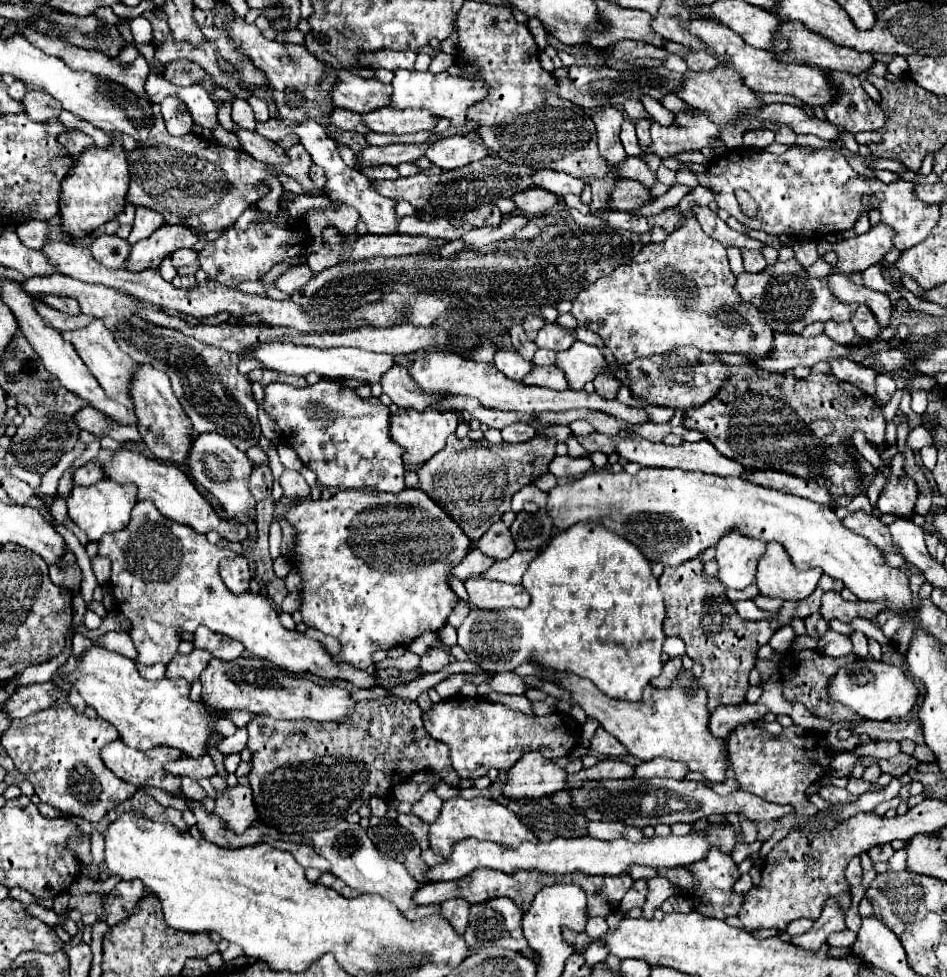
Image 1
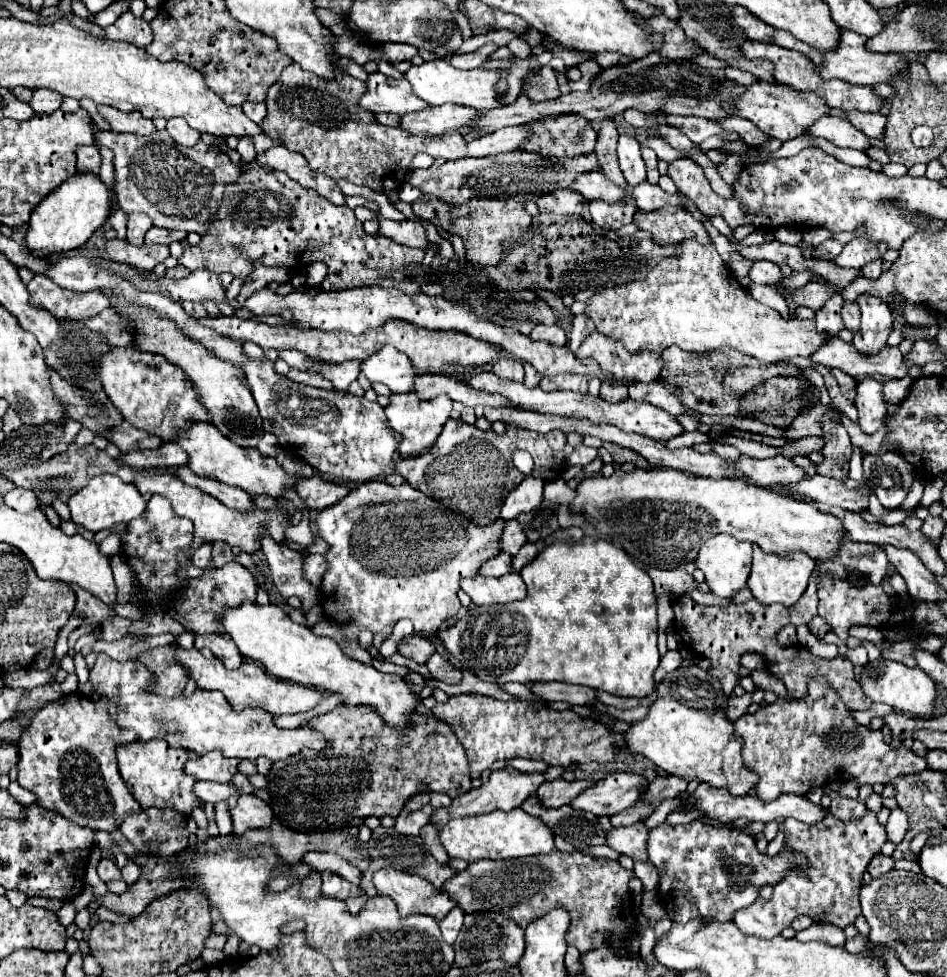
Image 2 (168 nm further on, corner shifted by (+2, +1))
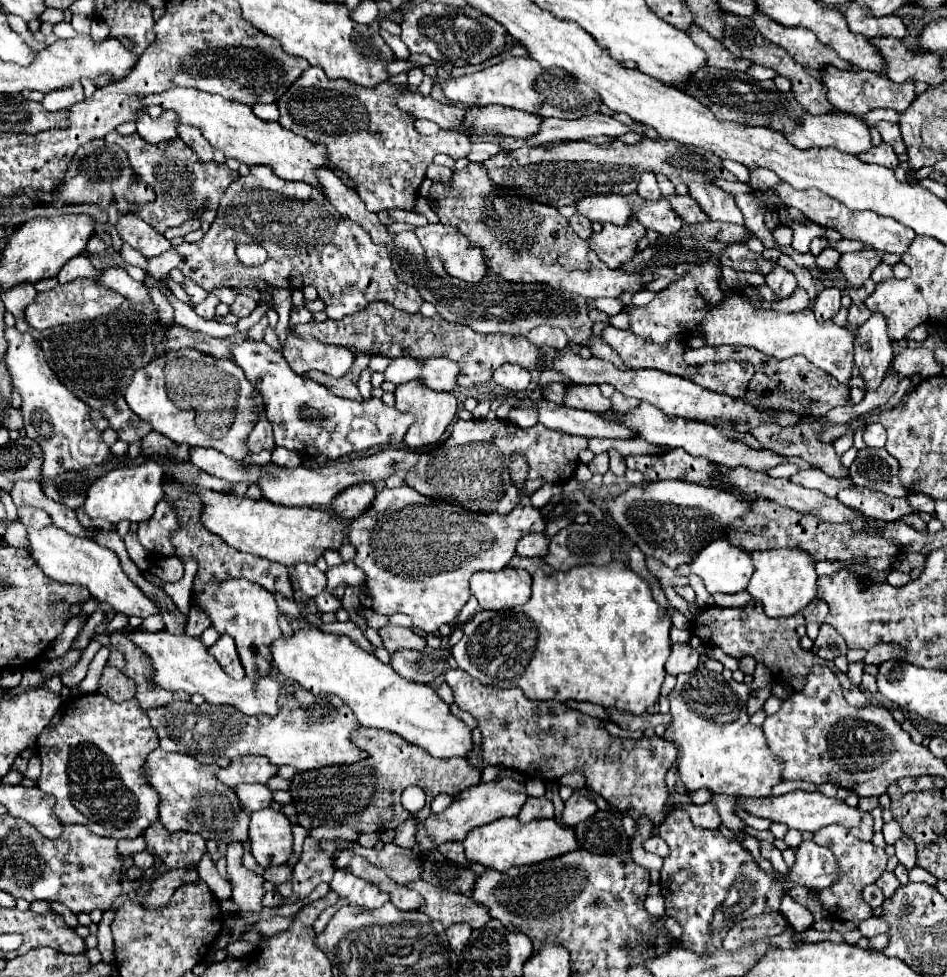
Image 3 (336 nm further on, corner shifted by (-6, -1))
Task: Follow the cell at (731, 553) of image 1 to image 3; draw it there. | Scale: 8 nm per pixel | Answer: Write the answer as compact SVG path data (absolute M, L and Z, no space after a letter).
M725 539L709 543L691 563L709 593L739 593L747 587L755 567L751 553L729 545Z

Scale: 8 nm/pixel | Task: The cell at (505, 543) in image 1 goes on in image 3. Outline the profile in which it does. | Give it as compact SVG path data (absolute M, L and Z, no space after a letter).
M529 533L519 539L517 555L521 557L543 557L547 553L549 539L543 533Z

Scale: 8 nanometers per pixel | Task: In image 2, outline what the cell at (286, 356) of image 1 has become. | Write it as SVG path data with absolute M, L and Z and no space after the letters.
M389 345L377 351L373 357L365 359L361 373L367 375L369 381L385 383L391 389L391 393L413 391L413 379L417 377L411 359L407 359L405 353Z

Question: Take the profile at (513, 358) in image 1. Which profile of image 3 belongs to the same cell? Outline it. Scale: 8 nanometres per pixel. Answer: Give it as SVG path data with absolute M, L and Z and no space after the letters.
M501 365L501 369L493 373L493 381L505 387L507 391L525 391L529 389L531 375L521 365Z

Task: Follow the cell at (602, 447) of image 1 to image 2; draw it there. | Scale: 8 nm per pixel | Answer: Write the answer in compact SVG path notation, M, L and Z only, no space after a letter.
M611 445L611 455L615 463L633 463L637 469L651 469L651 465L635 451L619 447L619 445Z

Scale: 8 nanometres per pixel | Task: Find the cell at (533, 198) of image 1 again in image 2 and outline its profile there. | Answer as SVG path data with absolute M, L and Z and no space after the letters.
M559 189L537 199L541 213L559 213L559 215L583 215L585 199L573 189Z

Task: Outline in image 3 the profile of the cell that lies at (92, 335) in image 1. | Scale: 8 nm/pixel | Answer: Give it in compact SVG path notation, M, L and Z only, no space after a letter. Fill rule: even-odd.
M183 349L183 353L171 351L161 359L155 357L147 365L139 367L133 375L133 381L125 389L125 401L135 415L151 423L157 433L169 437L171 441L185 443L191 447L213 447L231 459L241 459L245 457L245 453L249 453L245 449L245 437L249 437L253 425L259 420L257 411L265 410L263 399L231 359L215 359L195 349ZM171 369L175 375L175 385L169 383Z

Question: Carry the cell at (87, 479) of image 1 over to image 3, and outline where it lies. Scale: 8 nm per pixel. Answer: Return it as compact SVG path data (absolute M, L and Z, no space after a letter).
M191 447L189 451L191 451L189 461L193 465L197 465L199 469L207 471L209 475L221 477L229 483L247 483L247 481L253 481L253 477L257 477L257 473L253 473L253 469L249 469L249 471L239 469L235 459L229 459L229 457L225 457L223 453L215 451L215 449Z

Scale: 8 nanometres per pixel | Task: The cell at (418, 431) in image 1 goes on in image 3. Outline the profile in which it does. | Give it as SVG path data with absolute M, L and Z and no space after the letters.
M405 383L399 385L395 391L395 407L401 413L411 413L415 417L415 421L411 423L407 435L405 435L405 445L409 449L421 449L427 445L437 443L443 433L447 431L449 423L453 421L455 413L457 413L457 399L453 393L445 393L445 391L431 391L423 385L413 385L413 383Z

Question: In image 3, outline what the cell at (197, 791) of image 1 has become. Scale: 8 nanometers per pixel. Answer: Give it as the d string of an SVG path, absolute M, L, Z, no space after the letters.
M237 785L233 787L239 805L245 813L253 813L257 809L265 809L271 803L271 789L267 789L265 785Z

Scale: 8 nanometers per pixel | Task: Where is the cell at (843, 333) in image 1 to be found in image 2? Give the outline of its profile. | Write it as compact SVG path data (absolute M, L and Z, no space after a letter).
M833 293L829 301L825 301L825 305L815 313L817 331L827 331L829 335L837 335L843 329L843 319L839 315L841 307L843 307L841 295Z

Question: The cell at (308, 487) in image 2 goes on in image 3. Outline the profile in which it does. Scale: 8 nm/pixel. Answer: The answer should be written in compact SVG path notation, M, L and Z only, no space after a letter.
M359 483L343 489L329 505L333 515L341 517L343 521L349 521L357 515L361 515L375 497L375 485L373 483Z

